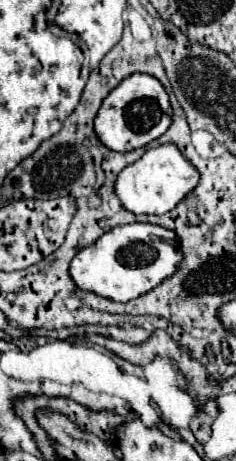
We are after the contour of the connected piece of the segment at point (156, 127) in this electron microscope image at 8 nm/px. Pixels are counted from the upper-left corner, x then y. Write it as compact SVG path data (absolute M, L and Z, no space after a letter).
M134 73L106 95L94 119L94 131L102 145L106 145L112 151L126 153L144 147L150 141L164 135L170 127L170 121L172 109L162 83L150 75Z

